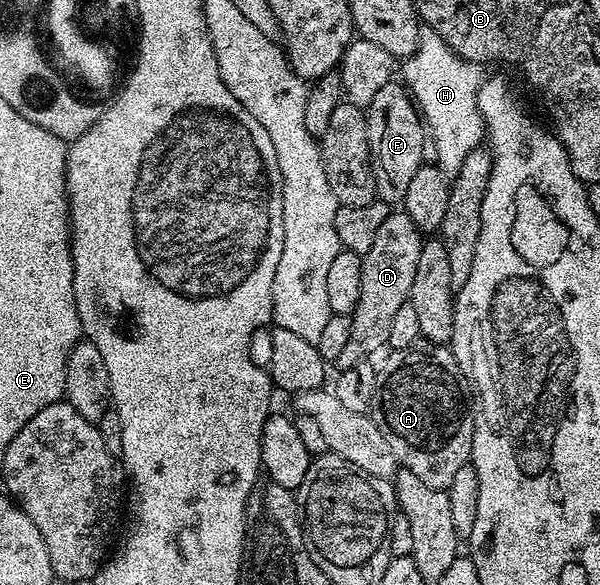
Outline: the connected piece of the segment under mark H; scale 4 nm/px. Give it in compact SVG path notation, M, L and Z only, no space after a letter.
M431 31L421 32L418 47L411 55L403 58L402 65L403 84L416 102L424 127L431 130L434 138L438 150L435 164L442 175L456 178L458 171L462 171L462 163L466 163L466 155L481 148L486 137L478 103L481 66L459 57L438 34Z

